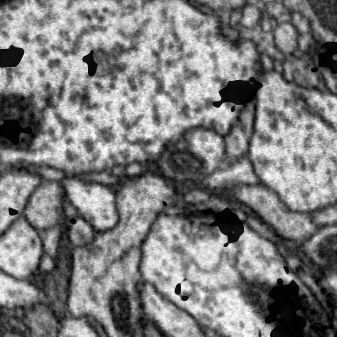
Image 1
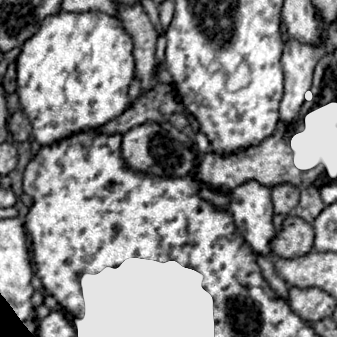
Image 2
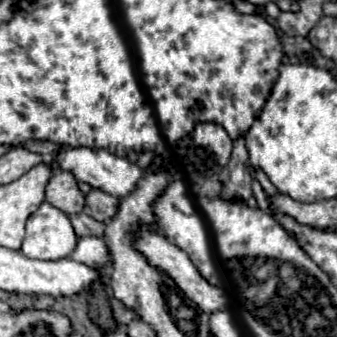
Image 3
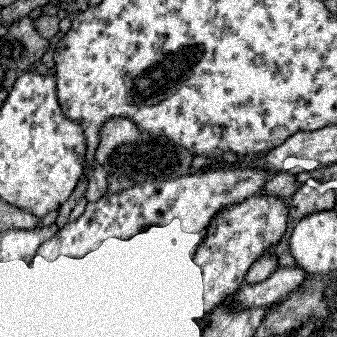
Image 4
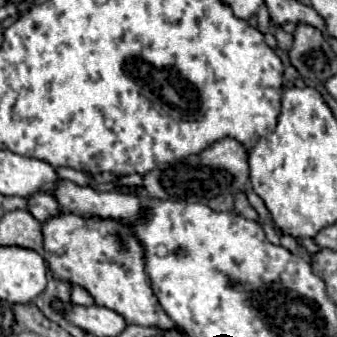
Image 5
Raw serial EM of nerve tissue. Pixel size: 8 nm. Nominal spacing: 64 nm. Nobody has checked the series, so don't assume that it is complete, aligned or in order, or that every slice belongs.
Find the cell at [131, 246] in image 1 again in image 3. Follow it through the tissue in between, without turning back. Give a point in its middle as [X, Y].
[184, 329]

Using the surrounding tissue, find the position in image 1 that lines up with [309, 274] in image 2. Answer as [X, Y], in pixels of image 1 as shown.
[2, 200]

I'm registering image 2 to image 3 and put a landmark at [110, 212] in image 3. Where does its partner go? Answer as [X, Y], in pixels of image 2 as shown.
[287, 194]

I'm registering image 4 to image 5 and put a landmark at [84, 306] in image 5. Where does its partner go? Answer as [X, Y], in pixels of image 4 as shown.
[254, 286]

